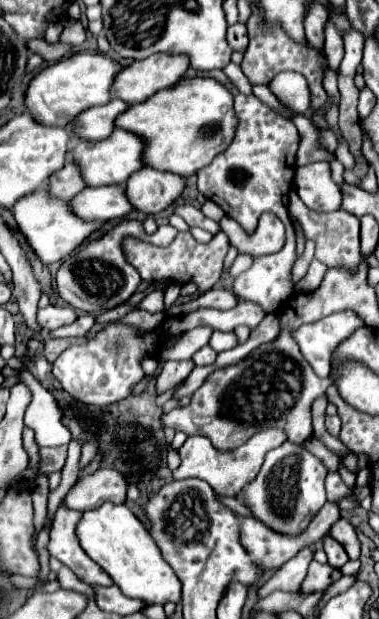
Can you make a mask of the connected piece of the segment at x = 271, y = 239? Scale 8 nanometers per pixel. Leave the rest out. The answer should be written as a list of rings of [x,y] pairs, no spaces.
[[[269,212],[261,216],[259,226],[251,236],[247,236],[245,230],[229,216],[223,216],[219,220],[219,224],[221,224],[221,230],[229,236],[231,244],[239,252],[251,254],[253,258],[259,256],[259,254],[277,252],[285,242],[285,228],[283,228],[281,220],[277,216],[273,216],[273,214],[269,214]]]

